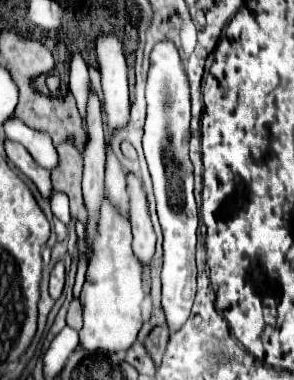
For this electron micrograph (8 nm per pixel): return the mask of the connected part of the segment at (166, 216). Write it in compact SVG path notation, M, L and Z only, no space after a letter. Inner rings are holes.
M160 42L150 54L150 72L146 84L148 114L144 124L144 154L154 182L158 218L164 234L164 268L162 268L162 308L170 334L178 332L188 316L196 294L196 228L198 206L194 200L194 174L188 158L190 140L190 92L182 60L172 42Z

